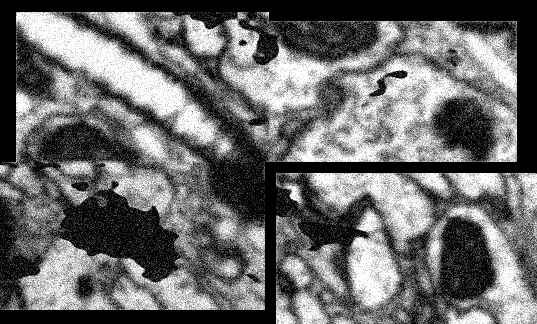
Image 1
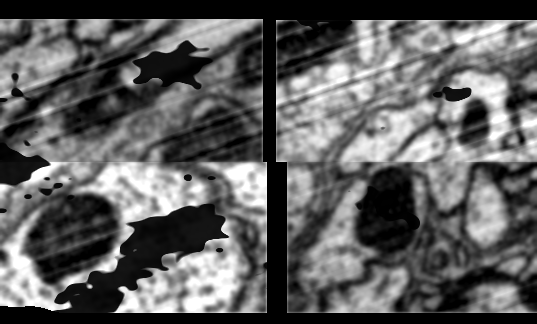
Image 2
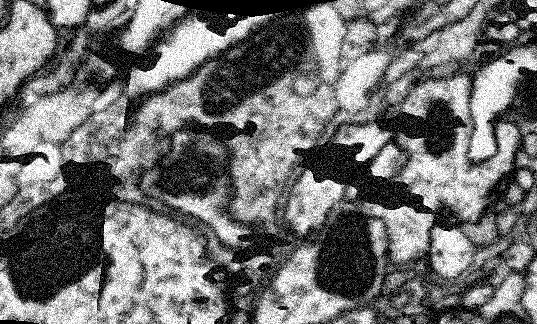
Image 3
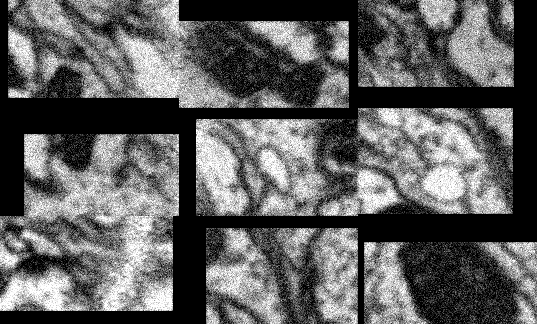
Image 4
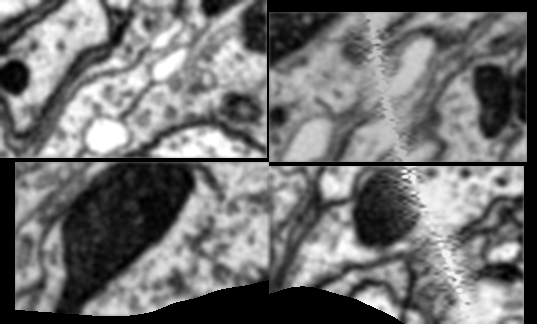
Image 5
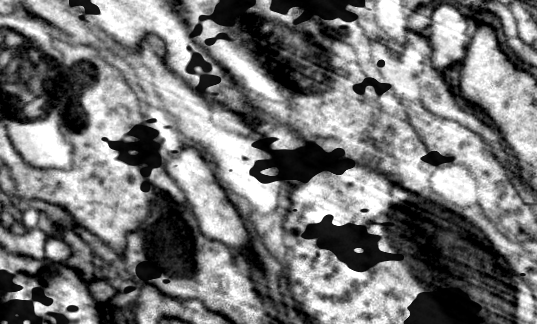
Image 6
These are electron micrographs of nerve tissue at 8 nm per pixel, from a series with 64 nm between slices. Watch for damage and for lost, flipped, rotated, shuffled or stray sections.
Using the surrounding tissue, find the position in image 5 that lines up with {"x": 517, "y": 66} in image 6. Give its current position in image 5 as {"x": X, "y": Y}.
{"x": 51, "y": 19}

